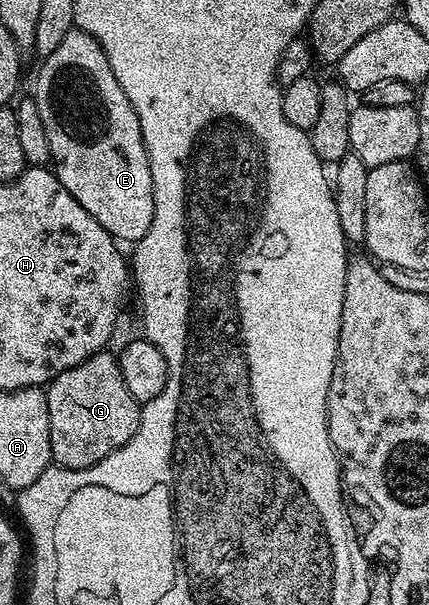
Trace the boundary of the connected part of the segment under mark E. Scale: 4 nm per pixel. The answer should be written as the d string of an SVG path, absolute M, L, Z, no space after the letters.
M74 27L40 63L35 99L47 132L52 171L57 173L67 194L71 194L71 198L75 198L75 202L79 202L79 206L83 206L83 210L87 210L87 214L91 214L91 218L95 218L95 222L99 222L99 226L103 226L114 240L141 240L143 234L151 230L153 221L151 166L143 142L143 130L139 126L139 114L135 114L127 94L123 94L103 46L99 46L95 37L82 28Z

